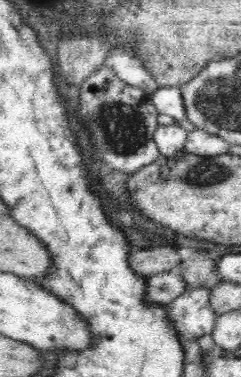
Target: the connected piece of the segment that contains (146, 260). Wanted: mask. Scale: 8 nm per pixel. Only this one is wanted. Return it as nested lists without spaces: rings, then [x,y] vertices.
[[[152,248],[152,250],[138,250],[128,257],[128,264],[140,276],[148,277],[152,274],[175,271],[182,260],[177,248]]]

